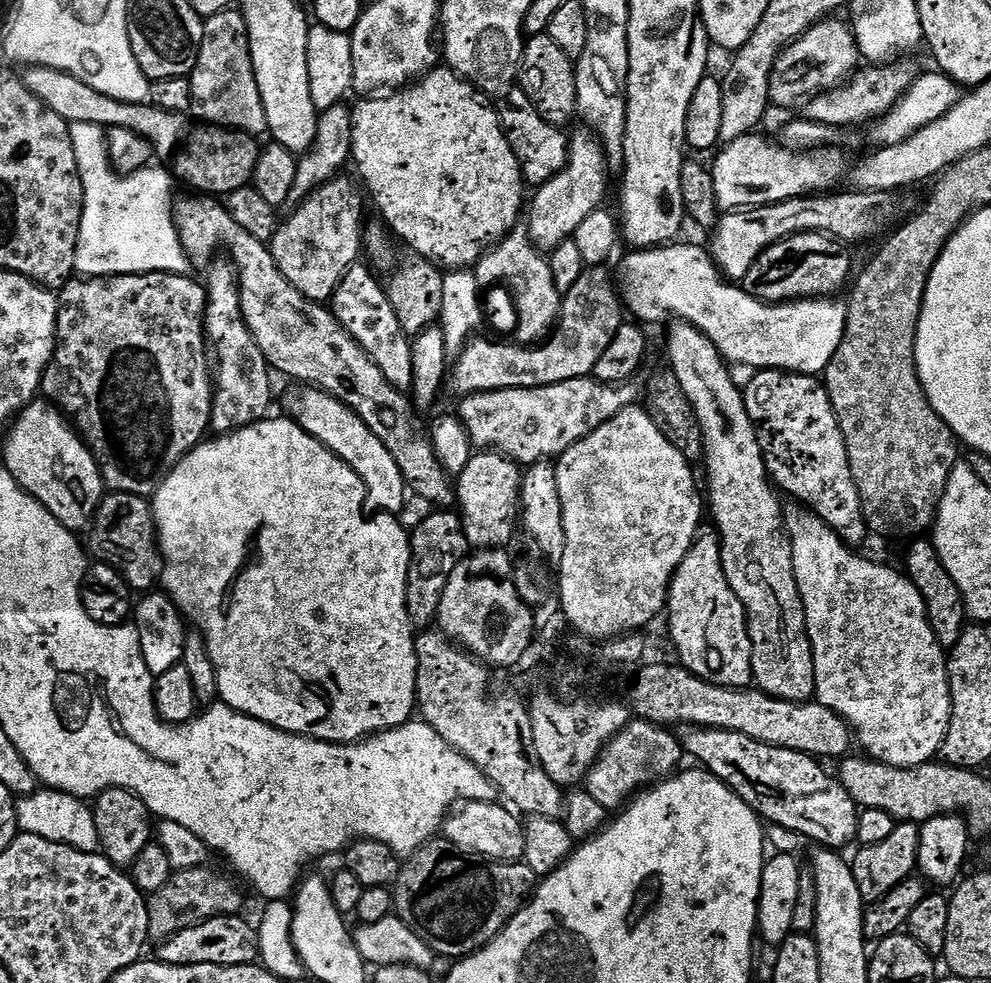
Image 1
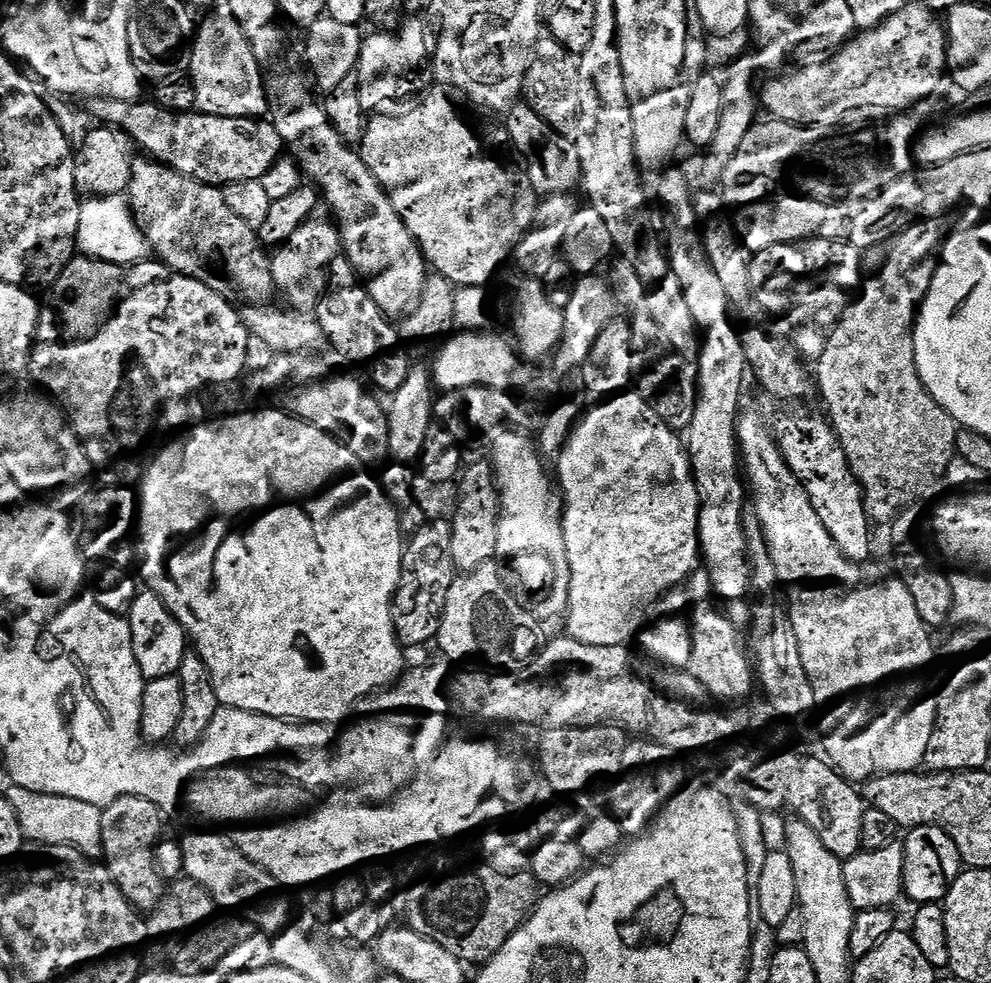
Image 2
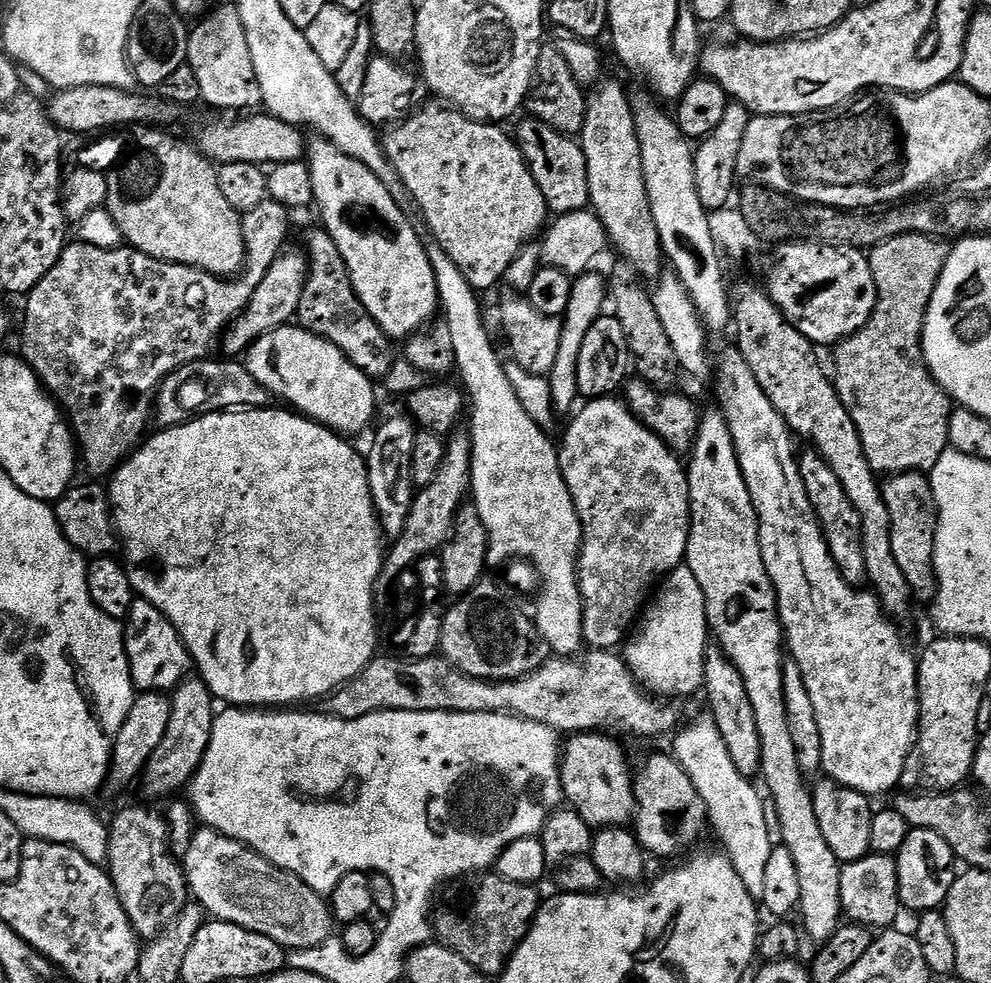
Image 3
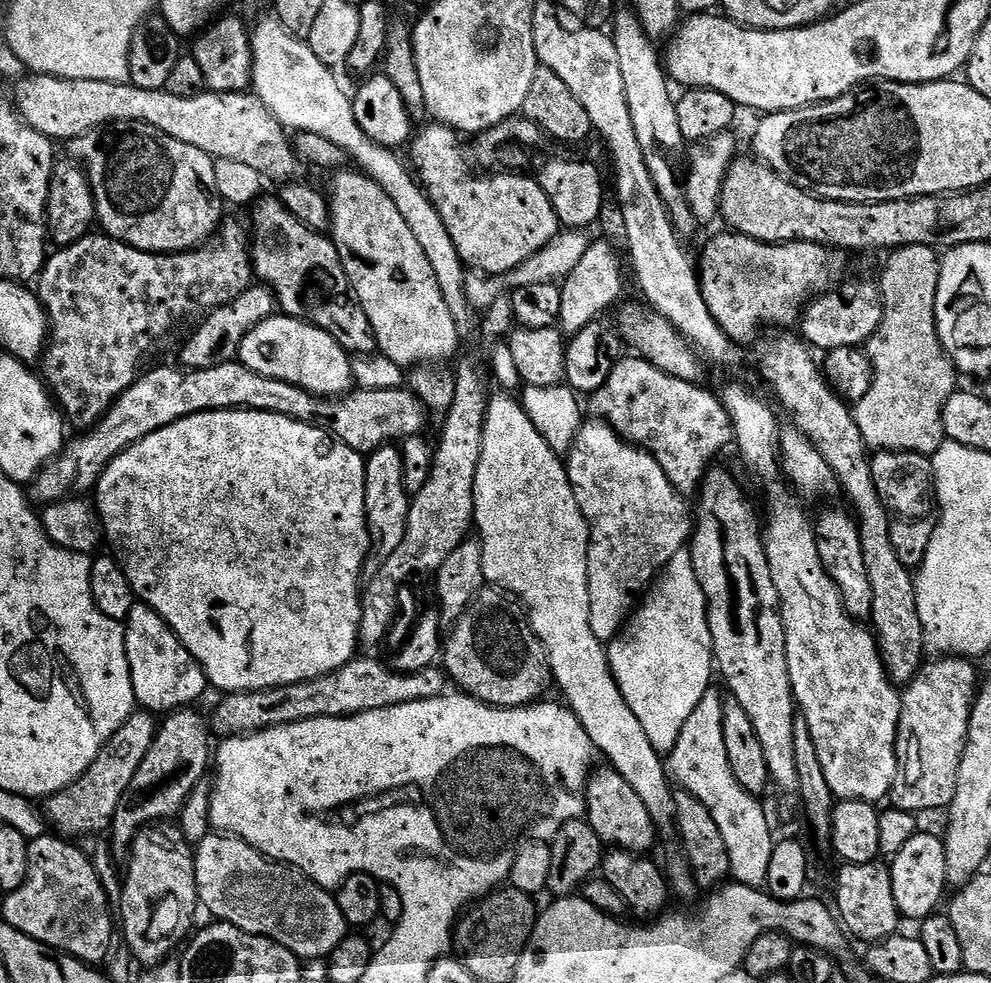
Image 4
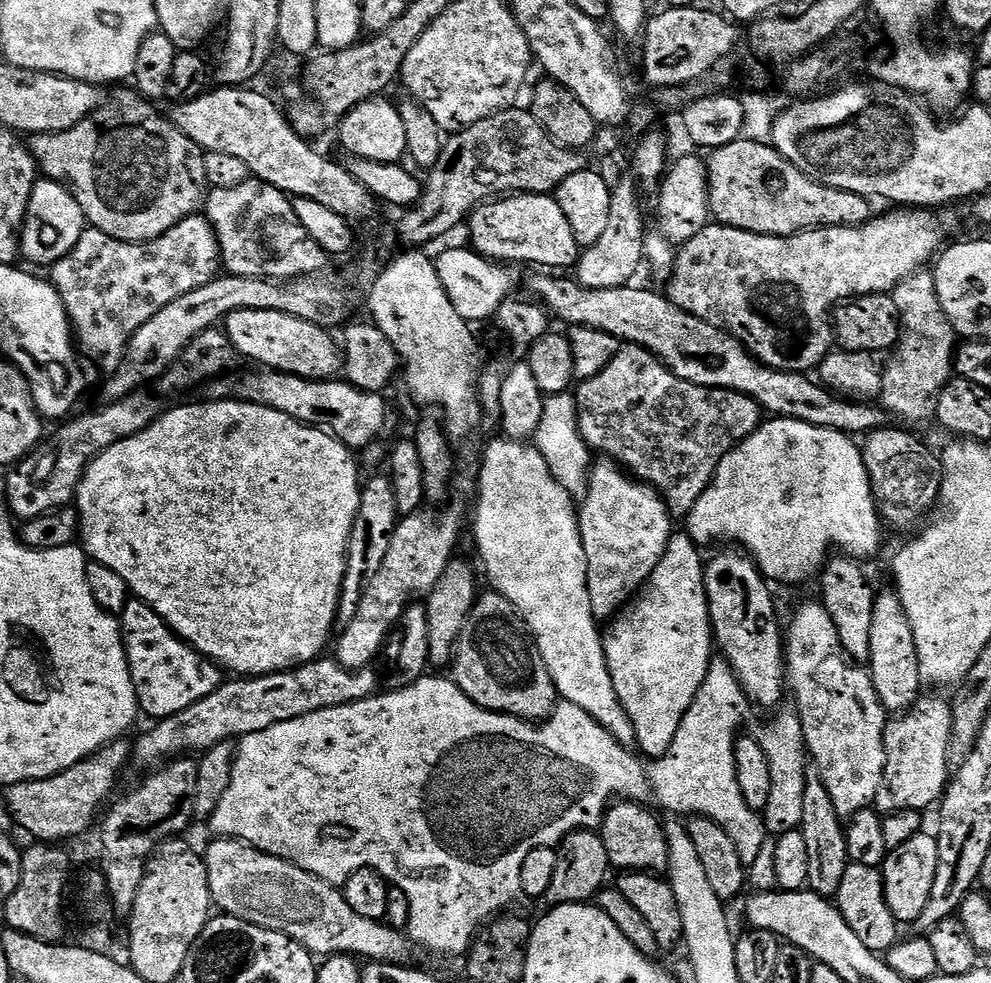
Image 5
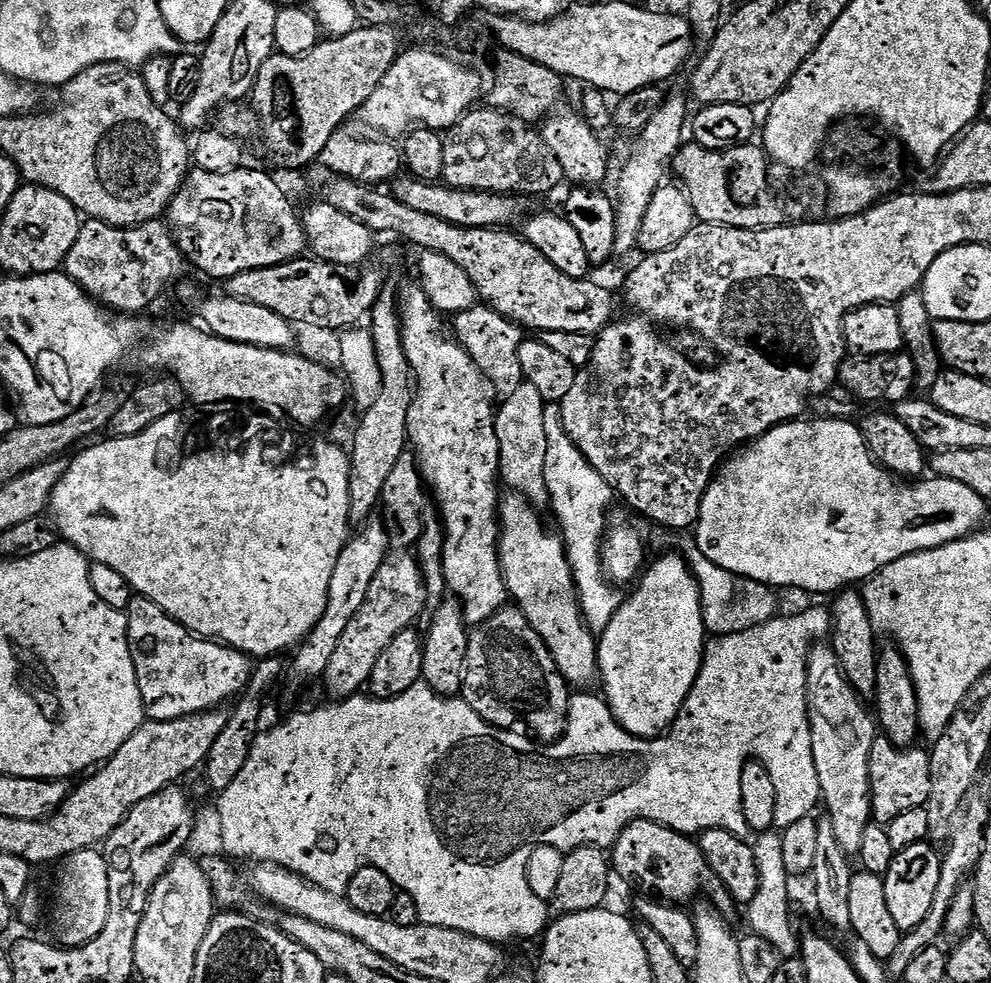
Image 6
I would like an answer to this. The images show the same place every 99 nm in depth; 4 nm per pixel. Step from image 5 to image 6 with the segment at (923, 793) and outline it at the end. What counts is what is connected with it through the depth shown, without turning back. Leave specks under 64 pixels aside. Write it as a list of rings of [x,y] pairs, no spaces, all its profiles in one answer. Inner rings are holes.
[[[883,734],[877,735],[870,746],[870,790],[872,791],[872,820],[888,825],[905,810],[914,810],[927,805],[930,798],[932,767],[930,755],[920,746],[895,748]]]

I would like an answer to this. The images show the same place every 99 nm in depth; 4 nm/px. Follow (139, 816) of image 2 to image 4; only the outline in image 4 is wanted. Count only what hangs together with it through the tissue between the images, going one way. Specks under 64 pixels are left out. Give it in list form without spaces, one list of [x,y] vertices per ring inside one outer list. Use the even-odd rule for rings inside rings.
[[[156,822],[136,833],[126,863],[128,874],[126,870],[118,907],[122,940],[139,963],[155,966],[169,959],[176,943],[193,931],[192,919],[198,909],[194,848],[175,823]]]

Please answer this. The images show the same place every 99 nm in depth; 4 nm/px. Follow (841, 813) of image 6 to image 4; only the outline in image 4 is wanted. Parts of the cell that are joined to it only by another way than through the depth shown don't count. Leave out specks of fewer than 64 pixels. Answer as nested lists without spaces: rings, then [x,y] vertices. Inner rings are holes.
[[[778,480],[768,484],[769,516],[763,541],[770,574],[774,578],[774,586],[778,586],[780,613],[786,630],[786,662],[796,707],[810,726],[810,734],[818,750],[818,762],[822,762],[822,771],[833,794],[840,800],[880,802],[883,796],[885,799],[891,793],[896,780],[896,736],[900,726],[902,692],[888,678],[873,629],[846,610],[838,586],[822,566],[822,558],[818,558],[813,521],[808,521],[807,514],[800,509],[797,493],[787,483],[784,484]]]

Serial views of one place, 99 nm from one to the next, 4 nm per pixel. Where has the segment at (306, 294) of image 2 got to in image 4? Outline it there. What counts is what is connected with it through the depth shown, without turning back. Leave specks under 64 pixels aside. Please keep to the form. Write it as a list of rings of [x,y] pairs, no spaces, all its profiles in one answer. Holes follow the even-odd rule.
[[[263,282],[253,283],[238,298],[226,302],[221,308],[213,308],[203,317],[196,328],[196,333],[189,338],[181,350],[180,356],[194,368],[209,368],[212,364],[227,364],[235,361],[240,354],[240,343],[248,331],[263,320],[268,320],[277,311],[276,293]]]

